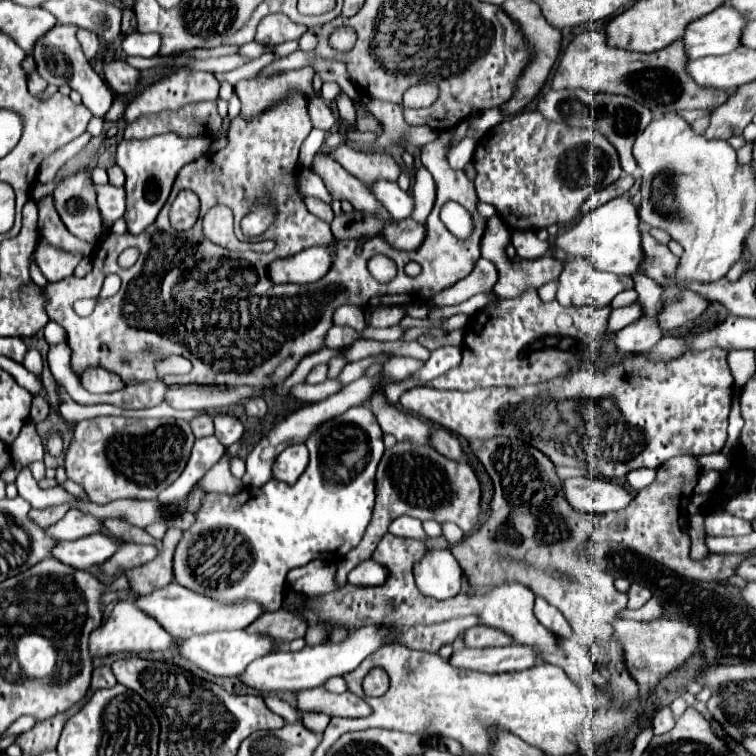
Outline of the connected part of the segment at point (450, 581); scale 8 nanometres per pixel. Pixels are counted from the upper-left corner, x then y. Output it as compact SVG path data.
M430 550L420 564L416 564L416 584L424 596L432 598L454 598L464 582L464 572L458 560L452 556L450 550Z

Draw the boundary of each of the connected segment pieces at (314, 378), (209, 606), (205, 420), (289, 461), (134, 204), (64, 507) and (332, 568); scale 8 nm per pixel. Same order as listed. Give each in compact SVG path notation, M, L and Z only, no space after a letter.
M324 364L314 366L314 368L310 370L310 374L308 374L306 382L308 382L308 384L320 384L320 382L324 382L327 379L327 371L328 366Z
M172 582L172 586L164 590L156 590L156 594L148 596L138 596L136 604L140 604L140 610L156 618L170 636L174 638L190 638L196 634L208 634L214 630L236 630L236 628L248 628L262 612L264 608L258 602L244 600L244 602L234 602L234 604L224 604L218 602L210 596L198 594L194 590L188 590L180 586L178 582Z
M208 416L196 418L190 424L192 424L192 430L194 430L196 438L204 438L204 436L212 436L214 434L214 424L212 424L212 418L208 418Z
M292 444L276 458L274 478L282 480L286 484L294 484L306 466L308 466L306 446L304 444Z
M176 132L156 135L156 138L132 140L132 142L120 142L116 149L115 162L126 174L126 222L130 234L140 234L140 230L146 230L154 220L156 214L162 210L166 198L170 196L172 184L176 180L176 174L184 168L184 164L190 164L204 156L208 152L210 144L204 136L178 136Z
M60 504L60 506L50 506L50 508L34 508L30 512L32 520L36 520L40 526L48 528L52 524L56 524L58 520L64 518L64 514L70 510L70 504Z
M312 560L306 566L292 568L288 572L288 586L310 598L318 598L338 590L336 584L336 564L324 560Z

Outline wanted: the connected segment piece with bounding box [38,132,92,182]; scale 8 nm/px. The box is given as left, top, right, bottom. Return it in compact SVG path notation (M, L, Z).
M84 132L82 136L74 138L70 144L58 148L54 154L50 154L48 158L44 158L44 162L40 164L40 170L38 170L38 180L40 180L40 182L50 182L50 180L54 180L56 172L58 172L72 156L76 156L76 154L90 142L90 138L92 138L92 136L90 136L88 132Z

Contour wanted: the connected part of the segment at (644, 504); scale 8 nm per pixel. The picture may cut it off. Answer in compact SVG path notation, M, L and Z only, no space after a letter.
M681 455L665 462L658 468L656 480L642 488L636 498L630 502L626 510L626 524L622 528L614 526L614 540L638 546L638 552L672 572L678 572L692 580L706 582L722 582L736 574L738 566L748 558L744 554L710 554L702 562L692 562L690 552L690 536L688 536L688 518L686 506L694 494L694 486L698 482L699 469L694 456Z

